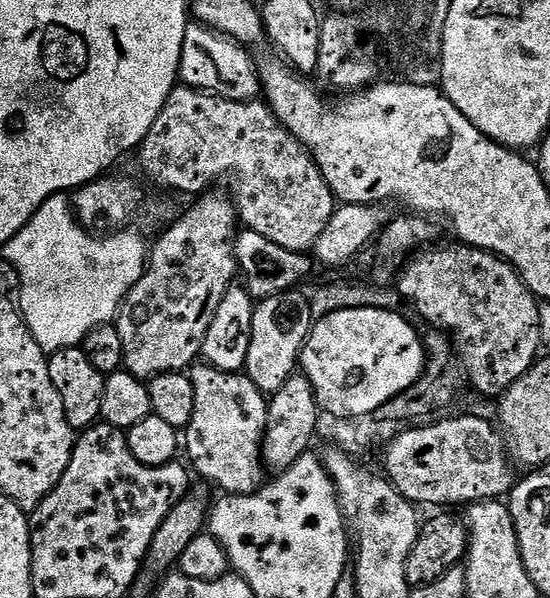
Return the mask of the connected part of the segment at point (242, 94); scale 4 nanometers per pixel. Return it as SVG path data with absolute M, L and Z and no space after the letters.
M188 23L179 63L180 81L186 87L211 92L229 101L254 100L260 95L262 83L258 65L249 55L250 51L244 45L236 44L234 40L219 35L206 25Z

